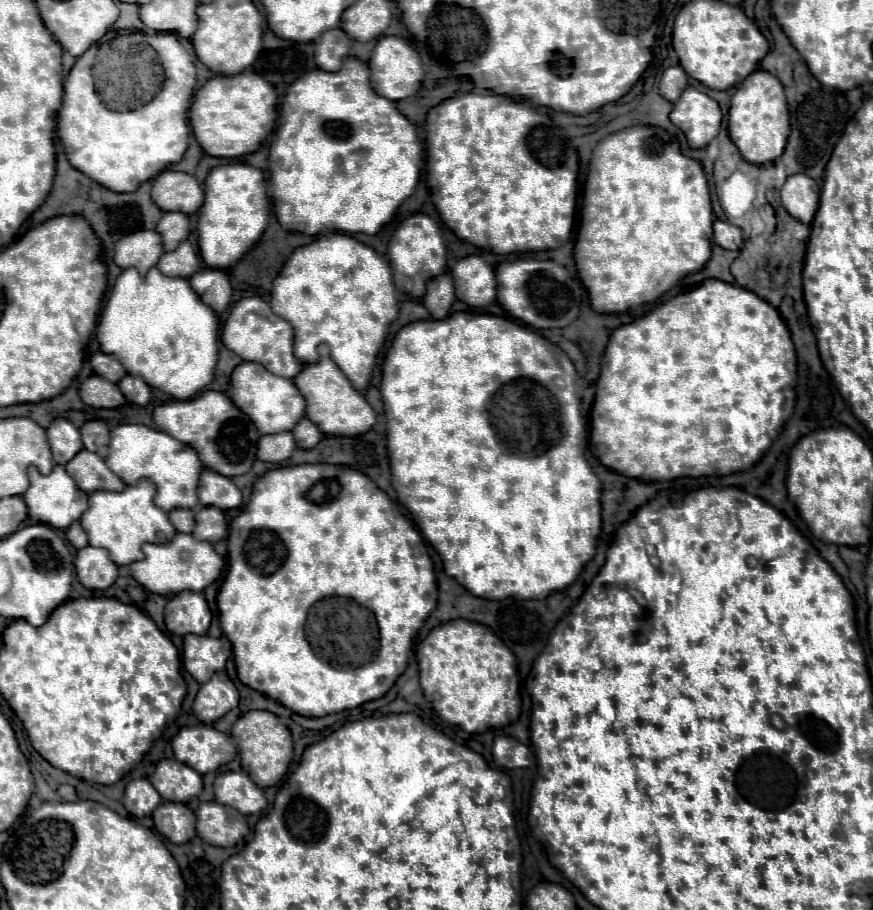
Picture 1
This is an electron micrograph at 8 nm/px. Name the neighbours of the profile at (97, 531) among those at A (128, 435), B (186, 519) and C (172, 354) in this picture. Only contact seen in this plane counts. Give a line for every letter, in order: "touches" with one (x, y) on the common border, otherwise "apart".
A: touches (155, 493)
B: touches (171, 523)
C: apart

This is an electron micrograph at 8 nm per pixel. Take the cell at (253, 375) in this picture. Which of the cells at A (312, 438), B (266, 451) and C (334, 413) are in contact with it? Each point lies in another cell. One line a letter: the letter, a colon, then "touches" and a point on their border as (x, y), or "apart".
A: touches (297, 422)
B: touches (276, 432)
C: touches (301, 394)

